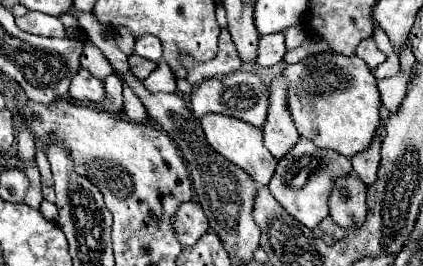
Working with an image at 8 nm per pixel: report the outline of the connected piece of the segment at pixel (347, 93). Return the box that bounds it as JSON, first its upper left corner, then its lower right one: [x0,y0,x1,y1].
[283,55,381,157]

